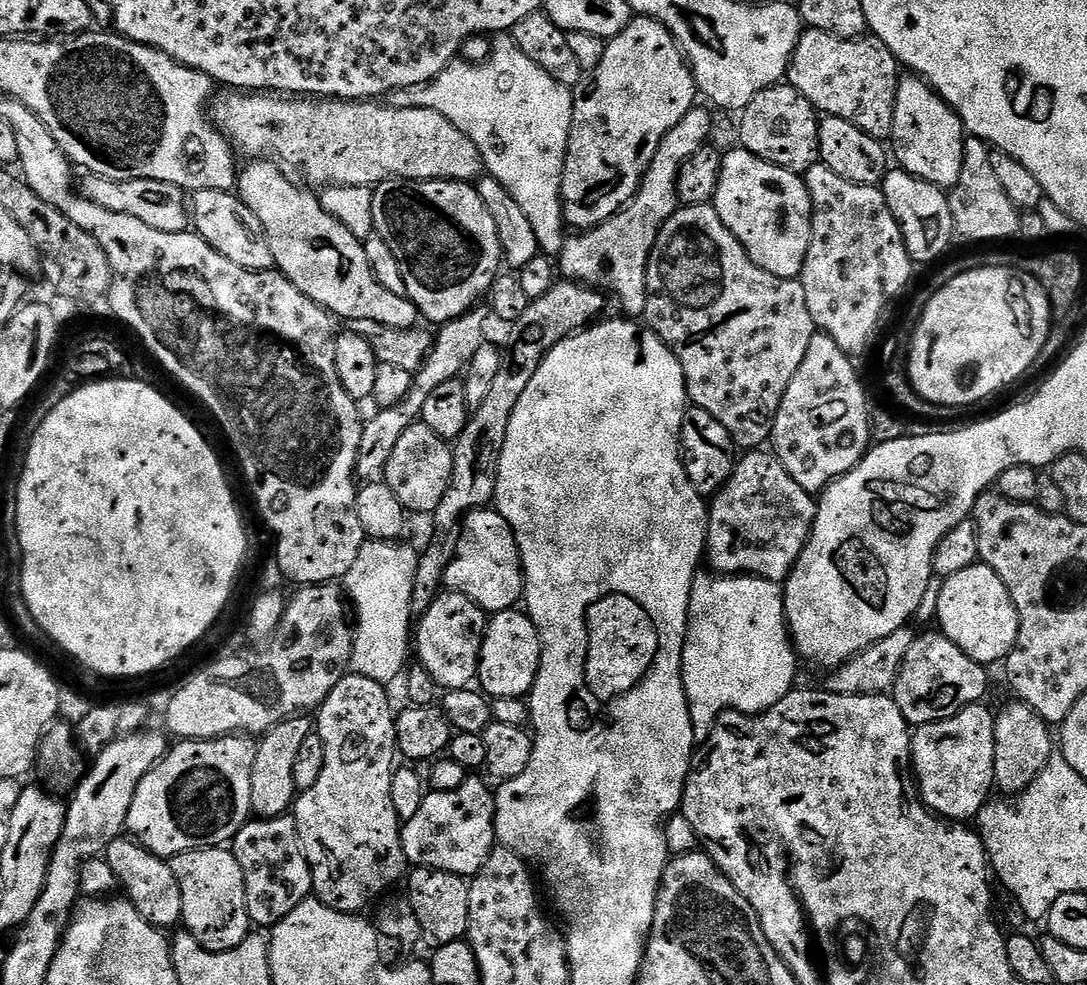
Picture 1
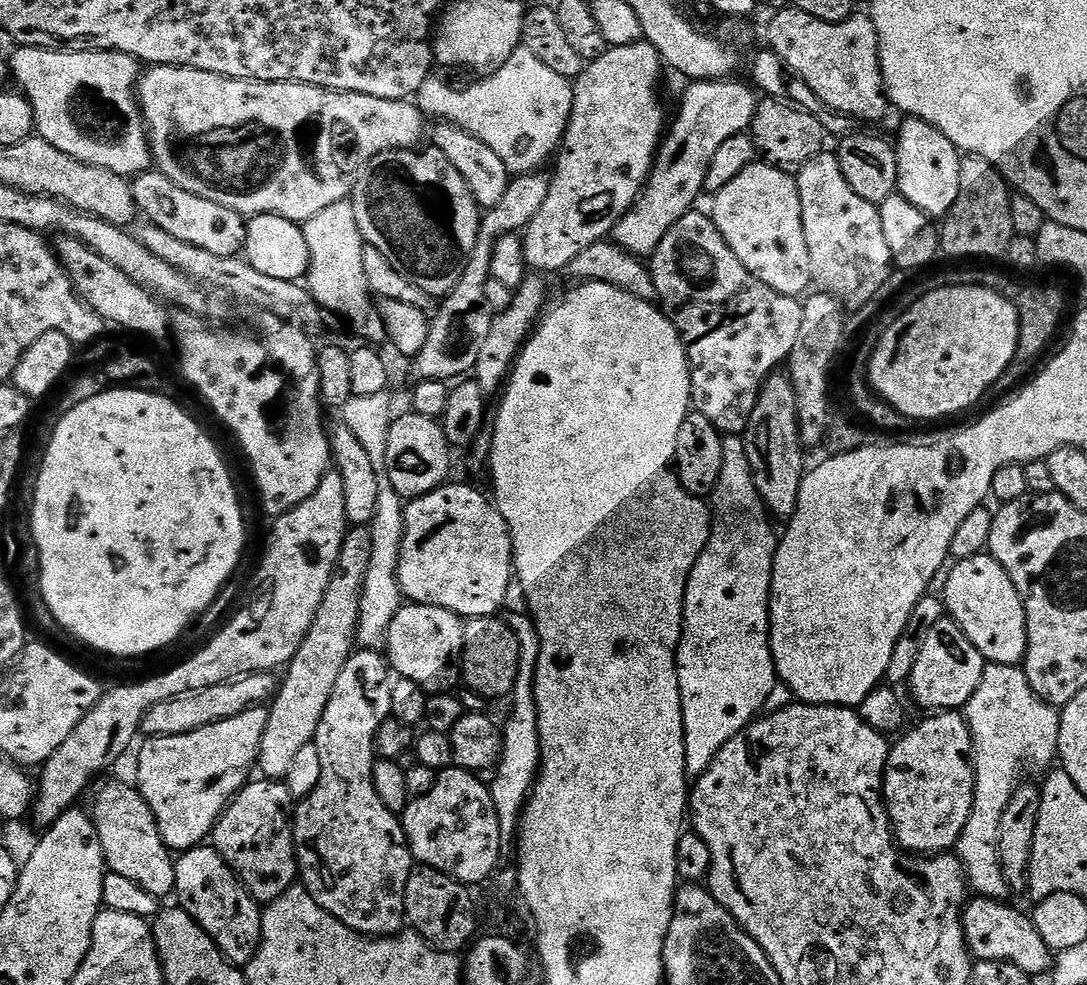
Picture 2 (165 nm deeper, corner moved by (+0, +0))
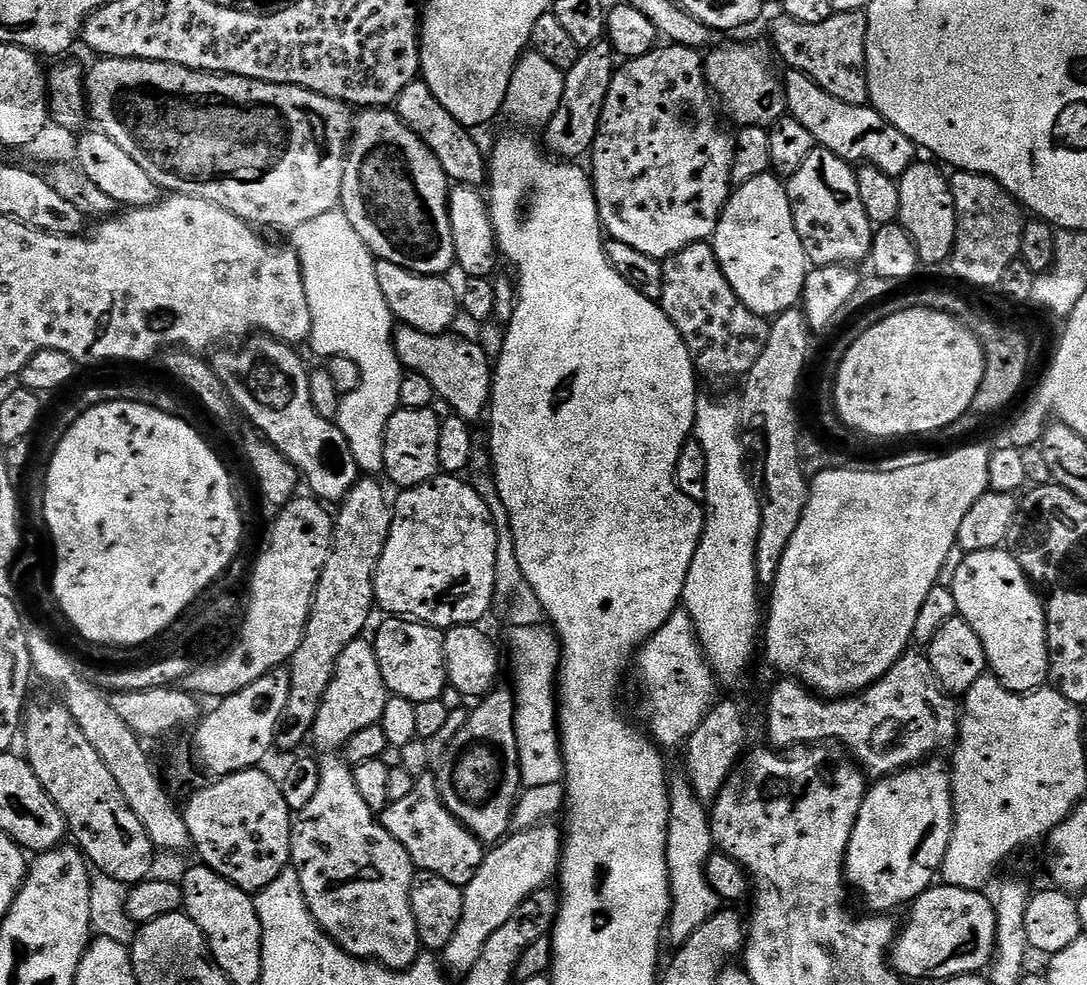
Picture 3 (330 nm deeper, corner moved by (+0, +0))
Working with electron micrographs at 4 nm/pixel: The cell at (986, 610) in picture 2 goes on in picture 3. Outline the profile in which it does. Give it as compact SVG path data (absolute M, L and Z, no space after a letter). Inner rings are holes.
M1003 547L991 548L990 550L982 550L981 552L969 552L965 555L964 561L960 564L957 573L954 575L954 582L951 586L954 594L954 602L956 610L967 624L975 630L975 633L982 638L982 644L986 650L986 658L988 659L988 668L991 675L999 678L1002 686L1007 692L1034 692L1037 688L1043 688L1049 683L1050 673L1048 670L1048 613L1045 609L1041 593L1037 591L1031 580L1028 579L1024 568L1016 560L1015 555L1011 551L1004 552Z

